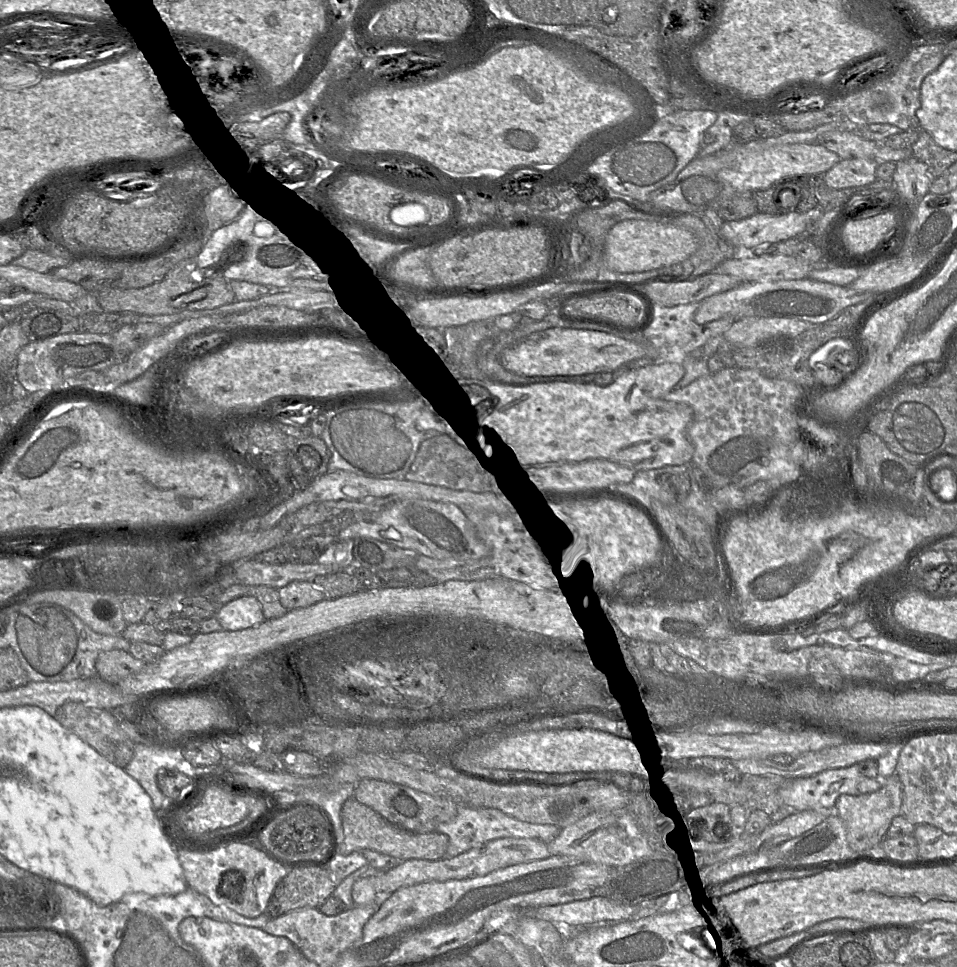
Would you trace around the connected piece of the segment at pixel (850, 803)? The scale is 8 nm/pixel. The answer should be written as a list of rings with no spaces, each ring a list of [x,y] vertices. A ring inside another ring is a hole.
[[[896,773],[883,780],[882,787],[861,795],[844,794],[835,804],[835,813],[843,819],[847,828],[847,841],[856,852],[879,850],[879,844],[887,836],[892,820],[902,814],[902,783]]]

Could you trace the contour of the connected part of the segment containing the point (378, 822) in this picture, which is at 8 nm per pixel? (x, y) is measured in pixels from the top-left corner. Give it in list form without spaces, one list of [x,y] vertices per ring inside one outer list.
[[[353,796],[345,801],[341,810],[343,827],[343,841],[338,844],[337,835],[333,830],[334,856],[339,853],[348,855],[362,849],[374,850],[394,858],[404,860],[423,859],[438,860],[444,857],[448,847],[448,837],[442,833],[432,831],[414,833],[405,831],[385,819],[368,806],[358,802]]]

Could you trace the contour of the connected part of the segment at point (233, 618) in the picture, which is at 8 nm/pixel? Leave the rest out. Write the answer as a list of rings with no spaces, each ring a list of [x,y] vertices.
[[[242,596],[220,606],[215,617],[225,631],[251,628],[265,620],[261,604],[253,596]]]

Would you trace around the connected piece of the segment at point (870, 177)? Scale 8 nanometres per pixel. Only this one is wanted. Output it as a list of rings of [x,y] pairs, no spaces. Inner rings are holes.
[[[841,159],[824,173],[824,182],[834,189],[852,188],[874,182],[879,162],[875,159]]]

